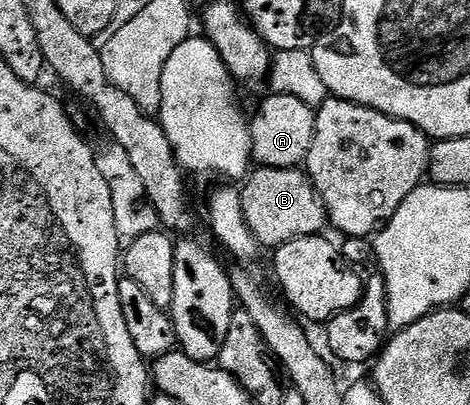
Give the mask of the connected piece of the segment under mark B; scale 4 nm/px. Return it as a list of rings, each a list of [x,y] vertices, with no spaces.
[[[259,166],[248,173],[241,193],[245,220],[260,247],[278,248],[298,238],[322,235],[328,225],[327,210],[302,169]]]

